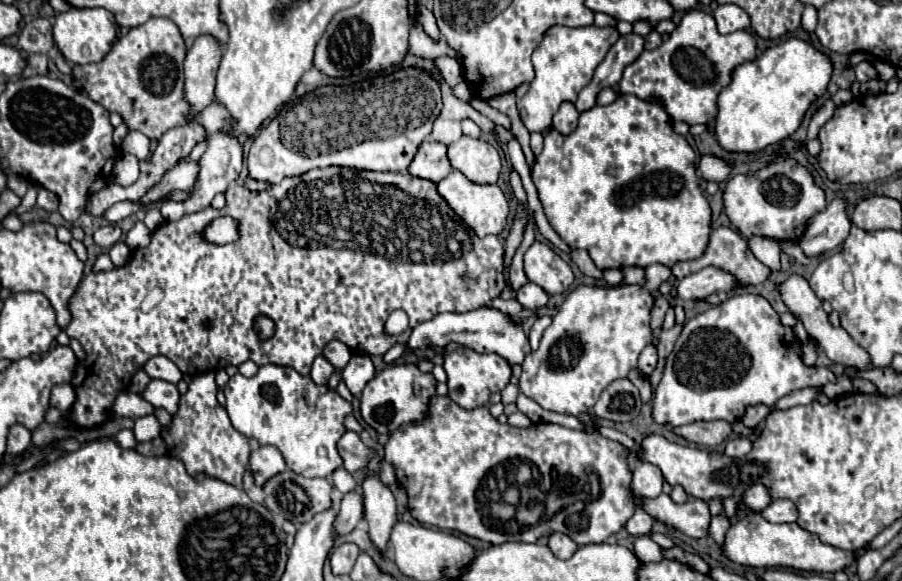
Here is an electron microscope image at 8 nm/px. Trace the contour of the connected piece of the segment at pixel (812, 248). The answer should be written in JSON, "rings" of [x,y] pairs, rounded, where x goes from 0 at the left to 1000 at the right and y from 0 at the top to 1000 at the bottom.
{"rings":[[[926,341],[915,365],[901,372],[897,382],[897,392],[892,396],[892,406],[886,413],[886,423],[895,441],[910,441],[917,430],[924,430],[937,417],[937,406],[941,403],[943,379],[939,361],[937,341]]]}

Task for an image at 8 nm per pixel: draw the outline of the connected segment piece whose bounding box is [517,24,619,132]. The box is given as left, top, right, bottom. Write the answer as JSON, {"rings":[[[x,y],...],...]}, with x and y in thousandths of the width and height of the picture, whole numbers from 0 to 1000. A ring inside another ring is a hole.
{"rings":[[[611,45],[600,72],[591,90],[591,114],[593,134],[586,145],[584,162],[573,176],[575,196],[580,213],[586,227],[606,227],[611,217],[613,196],[620,189],[624,176],[637,176],[644,151],[649,151],[662,110],[671,100],[675,83],[684,72],[686,55],[682,48],[664,48],[664,45],[649,45],[649,48],[629,48],[629,45]]]}

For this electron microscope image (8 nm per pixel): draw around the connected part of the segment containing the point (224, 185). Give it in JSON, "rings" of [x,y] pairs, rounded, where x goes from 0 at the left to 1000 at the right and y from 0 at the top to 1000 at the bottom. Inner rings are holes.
{"rings":[[[238,227],[238,231],[232,234],[229,248],[232,248],[229,262],[221,272],[221,303],[216,310],[216,320],[212,324],[210,341],[203,344],[203,348],[185,344],[178,355],[178,368],[181,368],[183,379],[198,379],[205,368],[232,358],[238,334],[249,330],[265,306],[265,296],[267,296],[267,286],[269,286],[269,251],[267,251],[267,244],[258,241],[258,234],[249,234],[249,227]]]}

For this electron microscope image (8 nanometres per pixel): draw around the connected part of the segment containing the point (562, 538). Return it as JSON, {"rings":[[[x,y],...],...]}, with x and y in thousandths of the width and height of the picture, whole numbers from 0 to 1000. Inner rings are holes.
{"rings":[[[613,916],[609,923],[609,943],[611,950],[618,957],[618,960],[631,960],[635,957],[635,950],[642,943],[629,919],[622,919],[622,916]]]}

